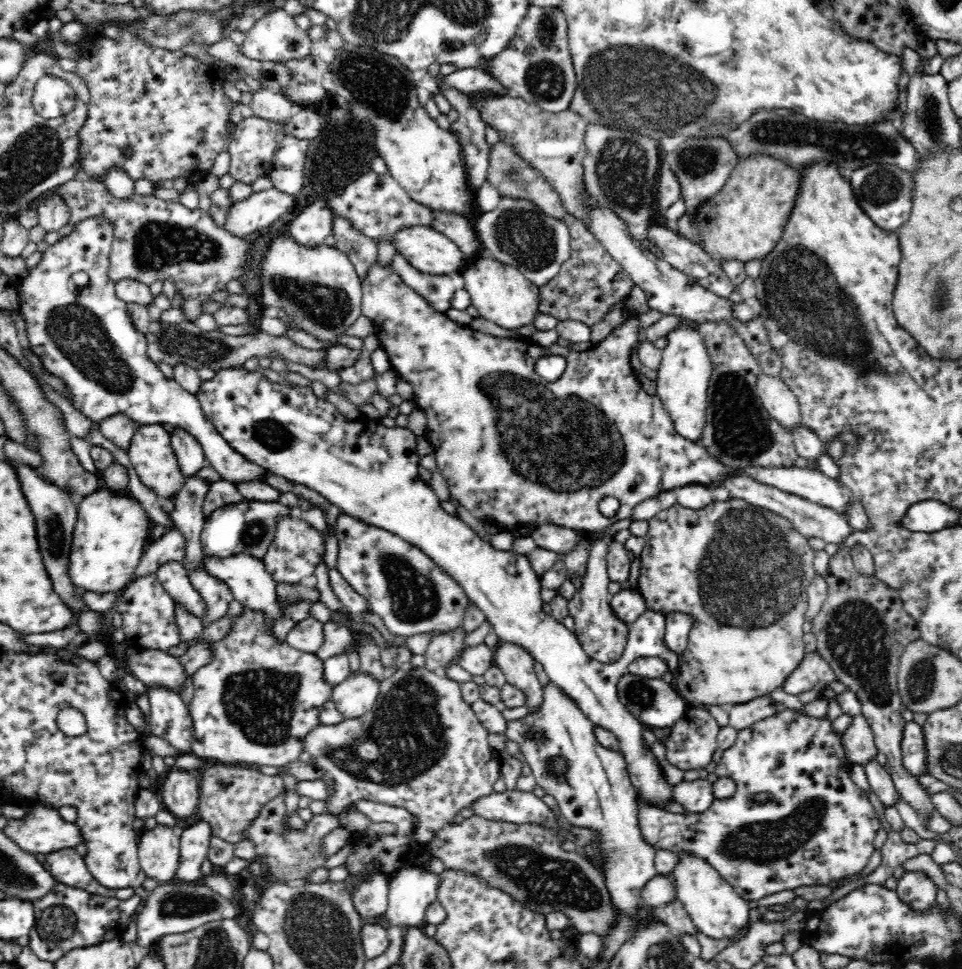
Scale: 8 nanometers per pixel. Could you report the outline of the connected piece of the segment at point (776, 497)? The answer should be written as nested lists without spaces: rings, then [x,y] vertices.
[[[742,474],[726,476],[720,486],[729,490],[730,498],[739,498],[748,502],[748,504],[760,506],[760,508],[780,514],[780,516],[788,519],[796,527],[798,532],[808,538],[822,538],[826,543],[830,542],[830,544],[838,545],[840,542],[846,540],[846,536],[850,536],[855,531],[848,524],[846,516],[838,514],[833,508],[820,506],[798,495],[790,494],[789,492],[778,490],[774,486],[757,482],[748,476],[743,476]]]

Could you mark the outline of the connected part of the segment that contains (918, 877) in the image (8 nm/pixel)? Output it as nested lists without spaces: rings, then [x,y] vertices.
[[[906,871],[895,889],[900,900],[908,903],[914,911],[930,908],[936,900],[936,885],[922,871]]]

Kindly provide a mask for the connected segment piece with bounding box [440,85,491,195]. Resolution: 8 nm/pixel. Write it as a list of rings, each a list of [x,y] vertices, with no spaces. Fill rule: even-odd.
[[[444,85],[440,93],[446,97],[451,104],[451,108],[458,111],[458,119],[451,124],[449,128],[457,136],[463,152],[463,161],[465,164],[467,179],[474,195],[484,186],[484,180],[487,179],[487,170],[489,167],[489,154],[491,146],[486,141],[486,123],[482,120],[479,110],[472,106],[467,93],[460,92],[452,87]]]

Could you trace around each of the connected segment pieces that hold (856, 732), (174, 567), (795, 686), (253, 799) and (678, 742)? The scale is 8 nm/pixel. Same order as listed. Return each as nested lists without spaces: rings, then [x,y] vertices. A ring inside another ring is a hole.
[[[862,714],[852,718],[852,724],[844,730],[841,738],[842,747],[850,764],[866,764],[868,760],[874,760],[879,754],[870,723]]]
[[[178,561],[165,562],[158,565],[155,573],[176,603],[184,605],[192,615],[203,620],[207,611],[206,603],[192,586],[184,564]]]
[[[806,653],[802,662],[786,678],[782,690],[790,695],[799,695],[810,690],[824,690],[828,684],[836,682],[832,667],[819,655]]]
[[[220,764],[202,773],[198,814],[210,823],[212,835],[234,844],[245,839],[244,832],[258,818],[260,809],[285,790],[284,780],[277,775],[261,773],[255,766]]]
[[[688,707],[664,743],[665,762],[683,771],[705,769],[718,749],[720,728],[707,708]]]

